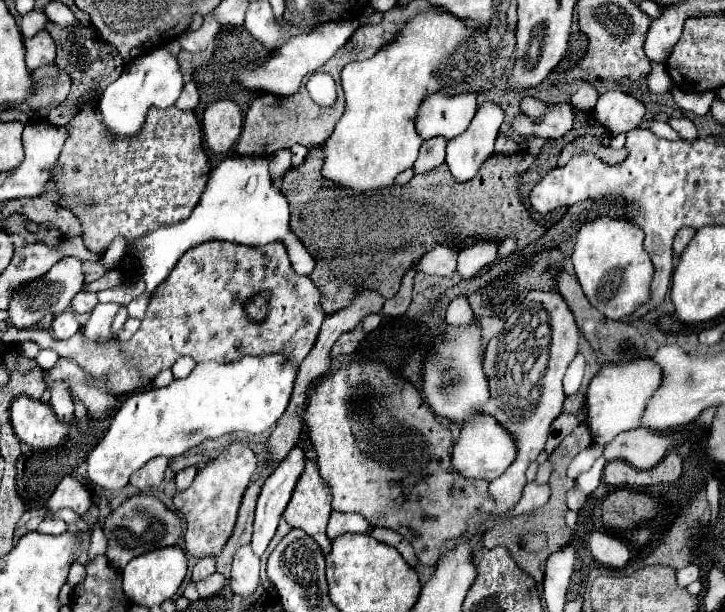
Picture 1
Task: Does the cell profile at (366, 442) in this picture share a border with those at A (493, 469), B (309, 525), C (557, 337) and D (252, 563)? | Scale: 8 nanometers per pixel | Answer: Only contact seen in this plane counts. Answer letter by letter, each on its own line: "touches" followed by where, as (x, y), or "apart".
A: touches (459, 471)
B: touches (326, 483)
C: touches (491, 498)
D: apart

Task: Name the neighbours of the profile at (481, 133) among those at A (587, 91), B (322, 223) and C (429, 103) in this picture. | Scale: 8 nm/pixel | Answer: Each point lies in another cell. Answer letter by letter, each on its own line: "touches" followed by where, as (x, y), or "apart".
A: apart
B: touches (469, 179)
C: touches (466, 128)

